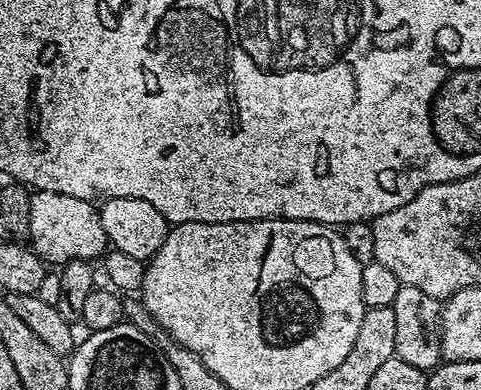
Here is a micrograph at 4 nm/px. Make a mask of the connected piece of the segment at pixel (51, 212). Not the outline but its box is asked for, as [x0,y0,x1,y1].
[30,191,109,265]

